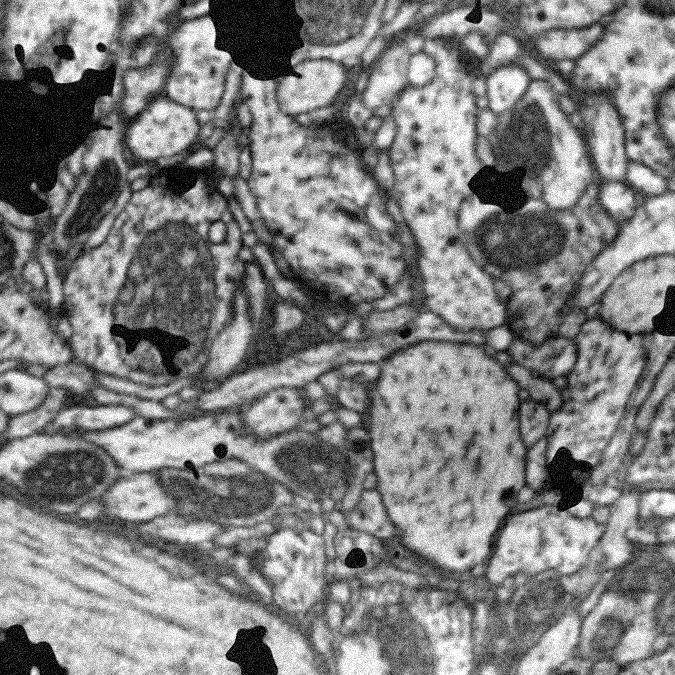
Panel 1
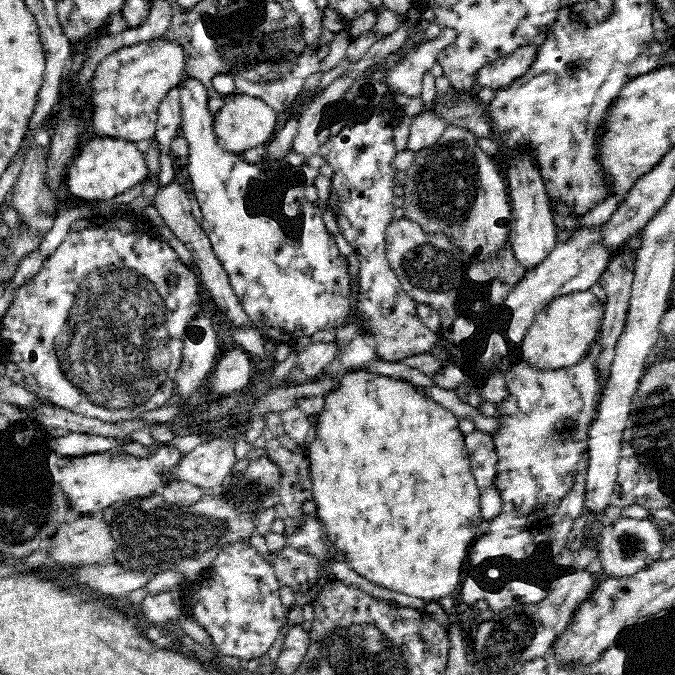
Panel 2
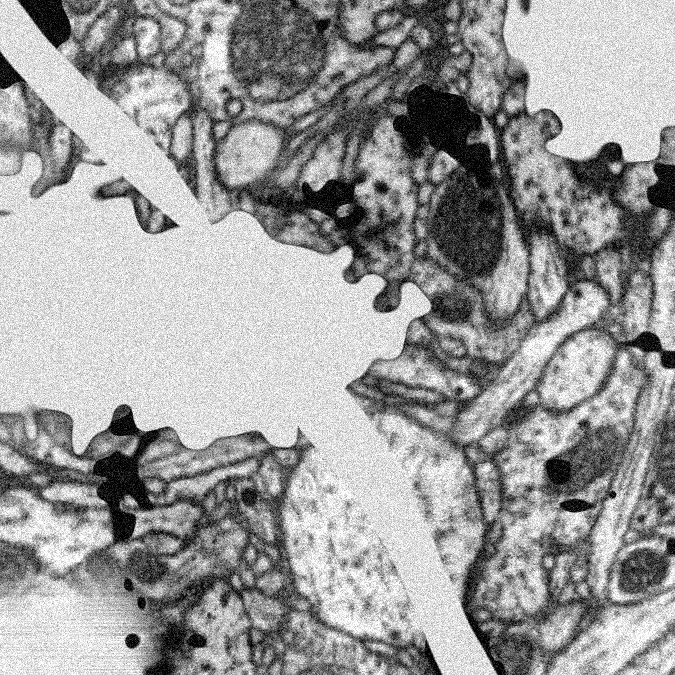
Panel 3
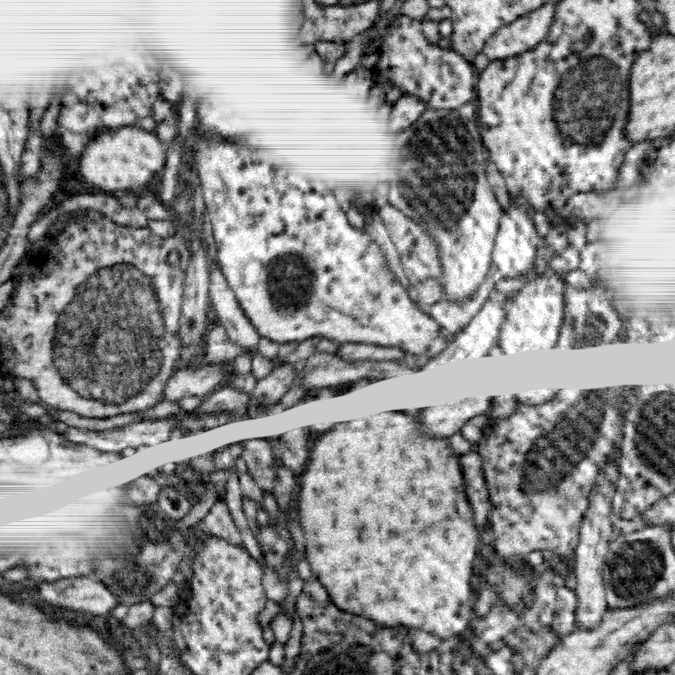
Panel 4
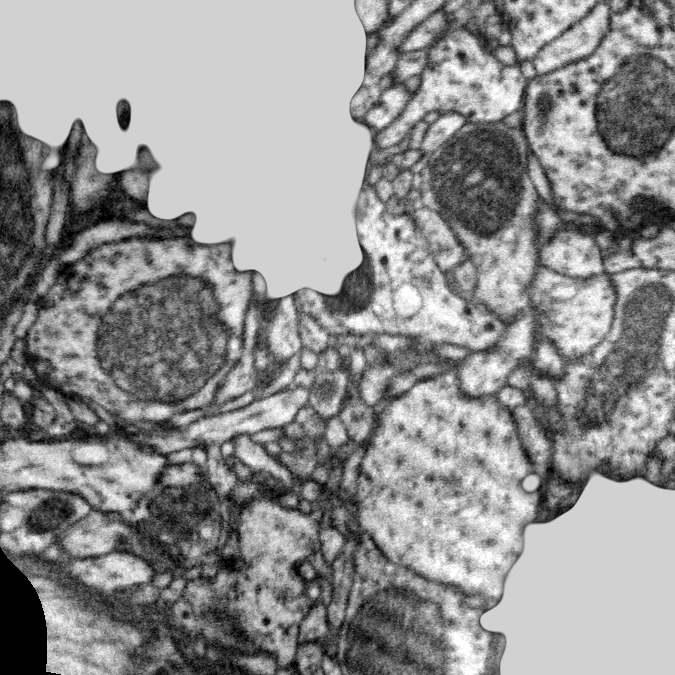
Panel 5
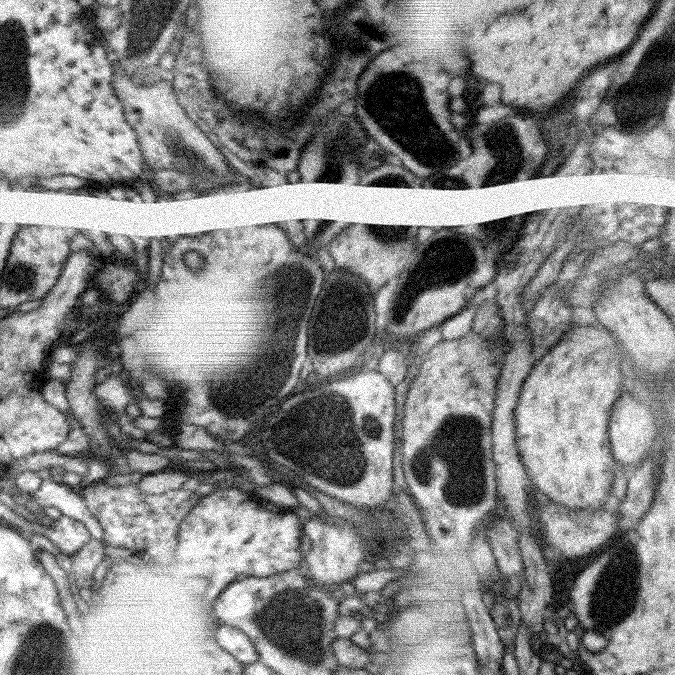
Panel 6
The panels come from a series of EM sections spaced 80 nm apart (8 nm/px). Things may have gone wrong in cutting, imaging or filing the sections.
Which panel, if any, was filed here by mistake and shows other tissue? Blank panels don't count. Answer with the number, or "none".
6

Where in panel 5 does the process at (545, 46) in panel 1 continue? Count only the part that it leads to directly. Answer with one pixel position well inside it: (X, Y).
(581, 41)

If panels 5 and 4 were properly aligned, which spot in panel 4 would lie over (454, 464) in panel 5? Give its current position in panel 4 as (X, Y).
(395, 511)

